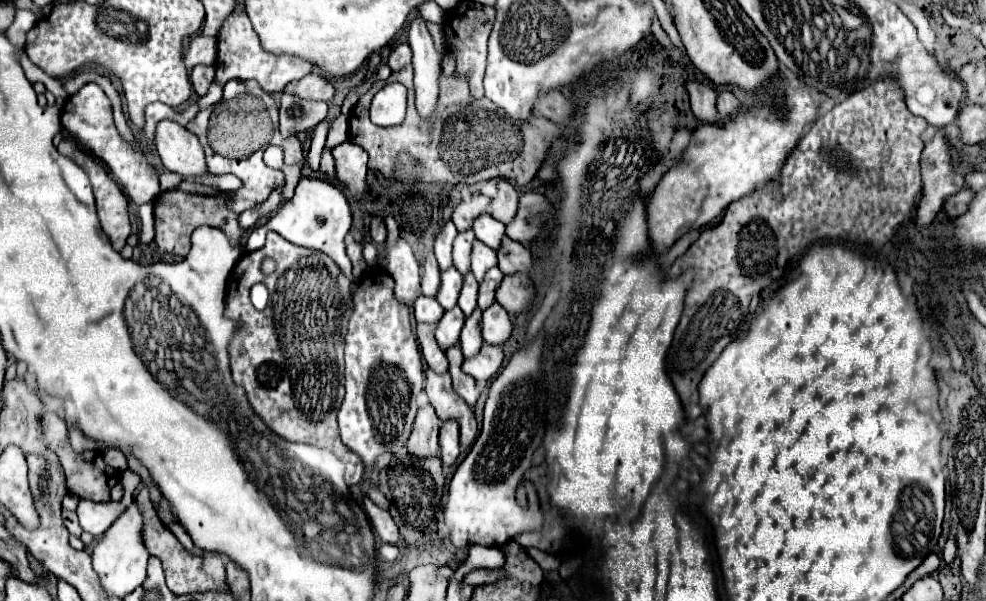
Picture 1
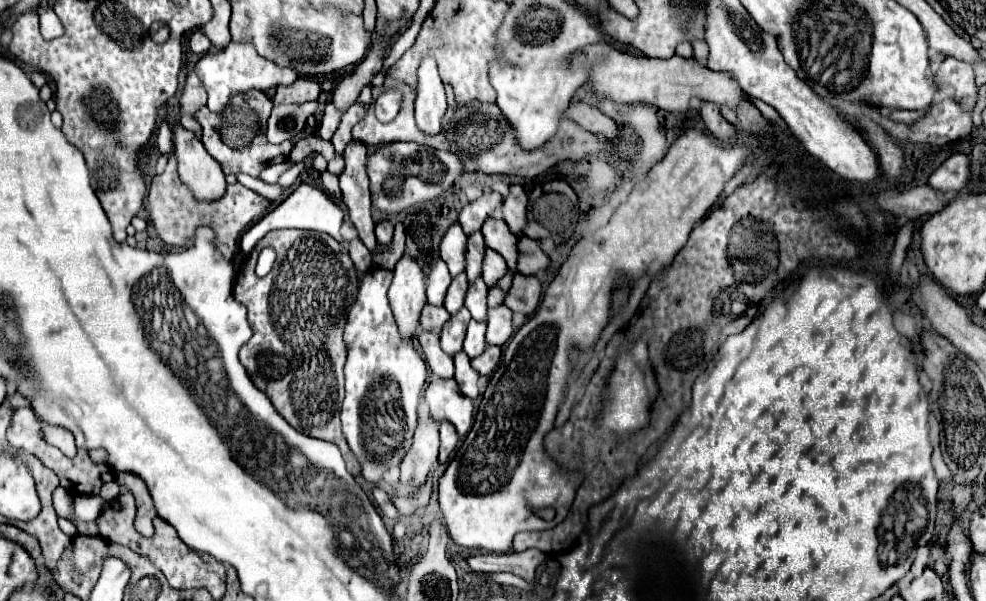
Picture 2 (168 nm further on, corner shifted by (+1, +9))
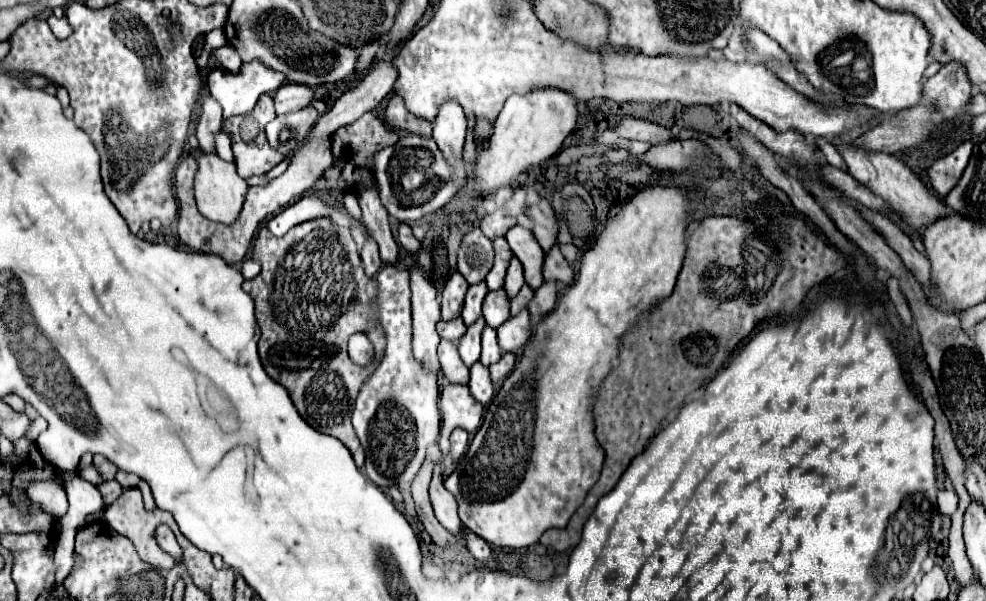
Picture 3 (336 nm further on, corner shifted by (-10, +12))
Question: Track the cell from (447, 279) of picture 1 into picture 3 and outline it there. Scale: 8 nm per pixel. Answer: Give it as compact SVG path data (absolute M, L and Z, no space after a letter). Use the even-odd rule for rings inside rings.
M484 281L470 285L470 289L466 293L464 309L462 309L462 319L466 325L472 325L478 317L482 317L482 303L484 303L486 295L488 295L488 287Z

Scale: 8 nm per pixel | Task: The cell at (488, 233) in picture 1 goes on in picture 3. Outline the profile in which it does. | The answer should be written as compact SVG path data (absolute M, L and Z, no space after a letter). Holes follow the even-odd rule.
M520 225L512 227L506 233L506 241L510 243L514 255L520 259L520 263L524 265L524 277L526 283L536 289L544 283L542 279L542 265L544 265L544 251L542 247L536 243L536 237L532 235L530 229L524 229Z

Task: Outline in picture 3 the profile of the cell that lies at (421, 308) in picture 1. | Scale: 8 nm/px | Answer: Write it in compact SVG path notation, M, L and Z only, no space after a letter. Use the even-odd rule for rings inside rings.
M456 317L452 321L442 321L440 319L440 323L438 323L438 335L446 341L452 341L452 343L458 343L460 337L464 335L464 331L466 331L466 325L460 317Z

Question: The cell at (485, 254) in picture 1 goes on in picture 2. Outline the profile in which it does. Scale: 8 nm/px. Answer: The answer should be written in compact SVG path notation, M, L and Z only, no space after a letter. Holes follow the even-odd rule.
M485 250L485 258L483 258L483 280L487 286L495 286L497 280L507 272L507 264L505 260L495 252L495 250Z

